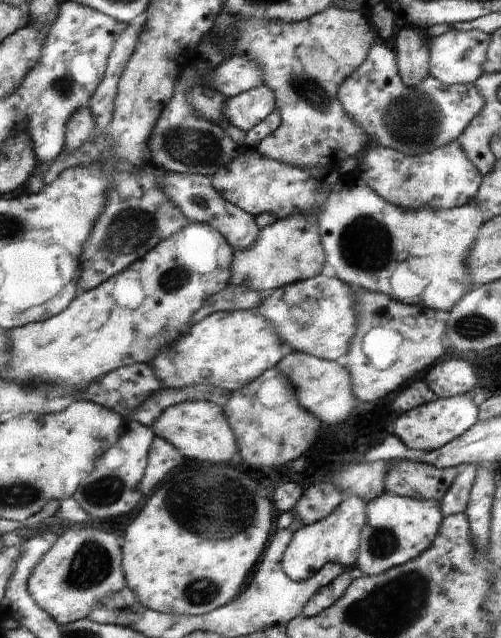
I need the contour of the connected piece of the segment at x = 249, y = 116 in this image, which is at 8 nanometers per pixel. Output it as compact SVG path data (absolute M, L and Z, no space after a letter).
M264 85L226 100L225 119L229 125L248 131L278 109L277 95Z

